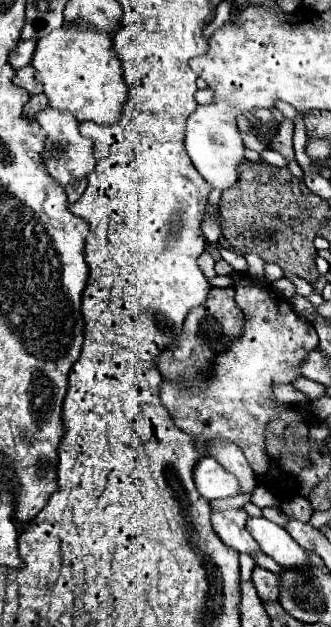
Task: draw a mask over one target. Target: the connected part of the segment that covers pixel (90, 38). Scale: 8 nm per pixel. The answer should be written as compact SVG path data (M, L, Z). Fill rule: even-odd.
M79 26L57 28L49 36L39 38L31 66L35 68L35 78L43 84L51 108L69 110L79 122L91 120L109 126L119 120L127 88L121 64L111 48L111 36L87 32Z

